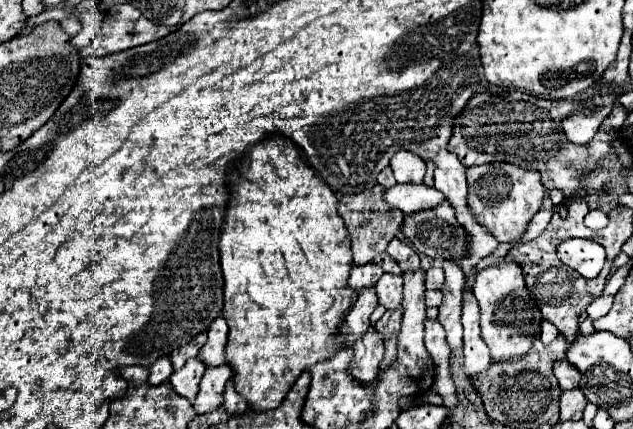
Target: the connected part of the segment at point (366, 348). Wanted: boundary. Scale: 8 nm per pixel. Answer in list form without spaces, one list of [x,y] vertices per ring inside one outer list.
[[[370,327],[368,333],[362,335],[352,349],[354,359],[350,361],[350,377],[362,385],[374,381],[384,357],[384,343],[378,339],[378,333],[374,333],[374,327]]]

